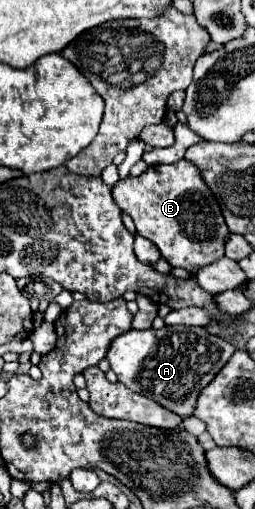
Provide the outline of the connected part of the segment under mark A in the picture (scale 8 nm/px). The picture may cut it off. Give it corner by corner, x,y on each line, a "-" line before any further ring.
173,325
169,329
127,331
113,339
107,359
127,389
153,399
181,417
191,417
195,413
199,393
215,379
233,351
235,347
229,341
207,333
203,327

